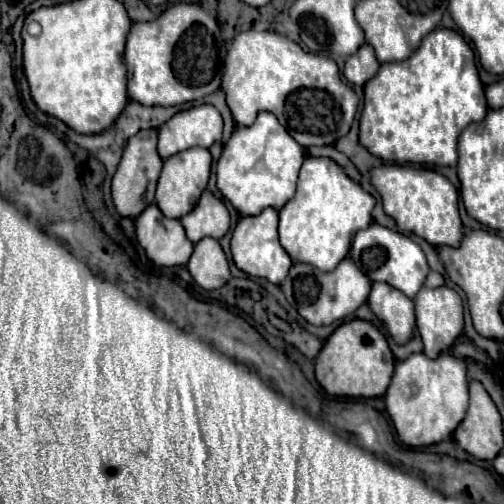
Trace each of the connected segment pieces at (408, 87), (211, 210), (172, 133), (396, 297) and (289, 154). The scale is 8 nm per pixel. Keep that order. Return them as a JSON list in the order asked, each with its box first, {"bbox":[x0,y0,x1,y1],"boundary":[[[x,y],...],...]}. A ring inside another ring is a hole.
[{"bbox":[360,29,488,167],"boundary":[[[434,29],[422,39],[420,49],[406,61],[382,65],[374,79],[364,85],[364,109],[360,115],[360,145],[374,157],[392,163],[422,163],[454,167],[458,159],[458,135],[470,123],[478,123],[488,113],[484,87],[478,77],[470,45],[452,29]]]},{"bbox":[180,191,230,243],"boundary":[[[206,191],[200,203],[188,215],[184,215],[180,223],[186,229],[186,237],[192,243],[198,243],[204,237],[222,239],[230,229],[230,215],[226,205],[210,191]]]},{"bbox":[158,105,222,159],"boundary":[[[200,105],[200,107],[192,107],[188,111],[180,111],[168,123],[164,123],[164,127],[158,129],[158,155],[162,159],[168,159],[190,147],[208,149],[216,141],[222,141],[222,115],[218,113],[218,109],[214,105]]]},{"bbox":[368,283,414,345],"boundary":[[[374,283],[368,297],[368,305],[398,345],[410,341],[414,333],[412,299],[400,295],[400,291],[388,287],[388,283]]]},{"bbox":[216,111,304,215],"boundary":[[[262,111],[252,127],[238,127],[224,145],[216,167],[218,189],[240,215],[258,215],[262,209],[282,209],[296,191],[304,149],[280,127],[272,113]]]}]

